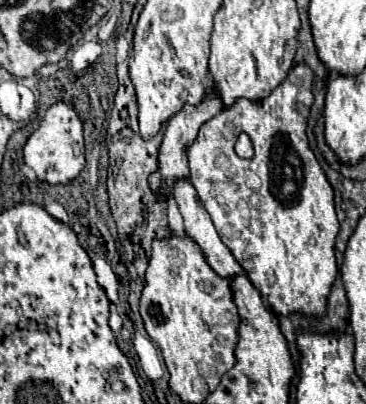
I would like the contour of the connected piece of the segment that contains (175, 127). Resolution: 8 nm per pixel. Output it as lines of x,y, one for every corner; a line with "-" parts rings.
209,91
201,103
197,105
185,105
185,109
181,109
181,113
175,113
171,119
169,119
169,125
165,129
165,137
163,137
163,143
161,143
161,151
159,151
159,171
155,171
151,177
149,177
149,183
151,183
151,189
159,195
169,195
171,193
171,187
177,179
185,179
189,177
189,167
187,167
187,149
189,145
195,141
197,137
197,131
199,127
211,119
213,115
217,115
219,111
223,109
223,101
221,101
221,95
217,91

